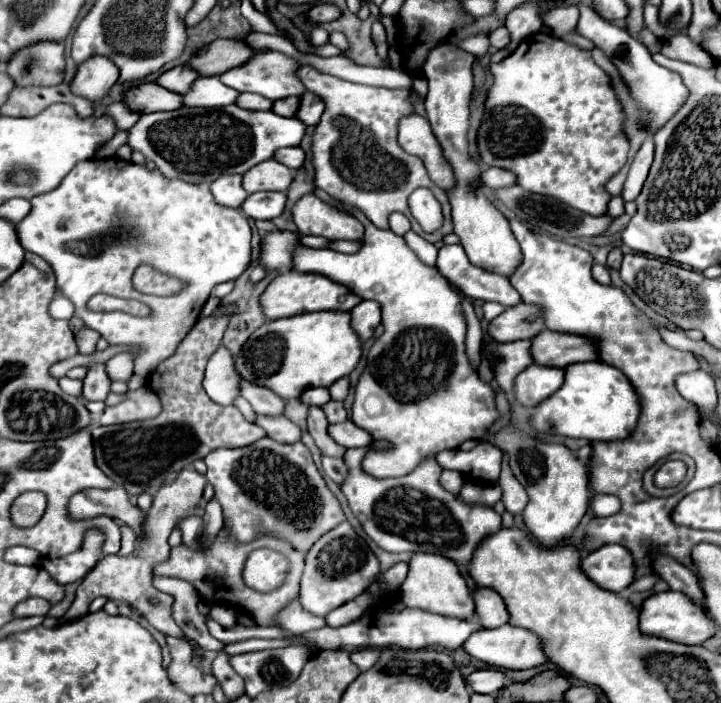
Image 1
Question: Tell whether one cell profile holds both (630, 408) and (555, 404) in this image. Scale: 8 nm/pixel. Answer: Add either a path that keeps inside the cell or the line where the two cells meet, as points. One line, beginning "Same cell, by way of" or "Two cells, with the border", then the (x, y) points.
Same cell, by way of (624, 407), (568, 409)

